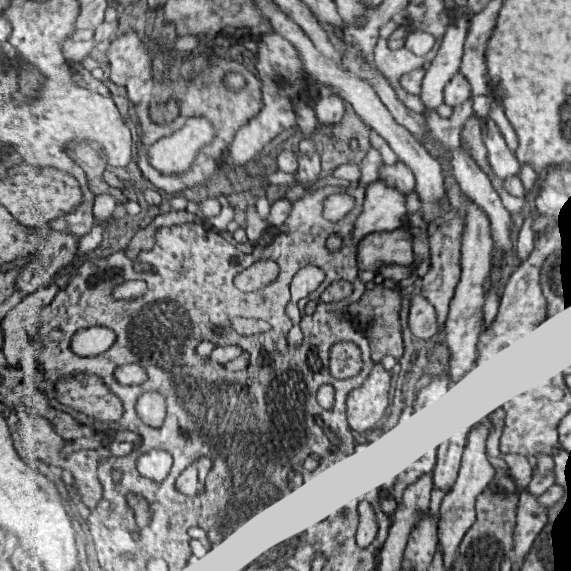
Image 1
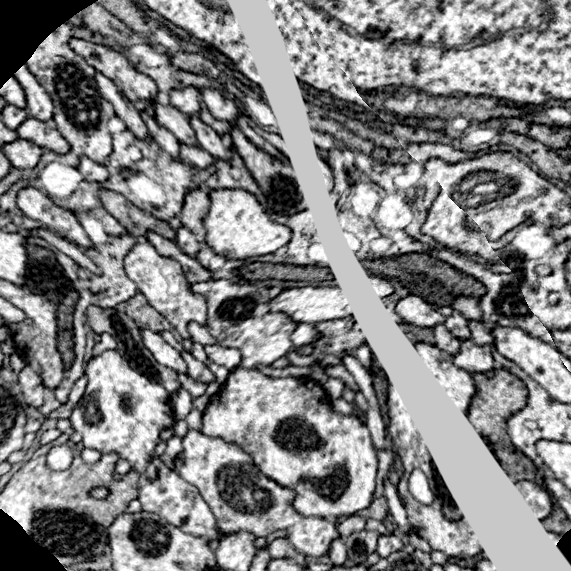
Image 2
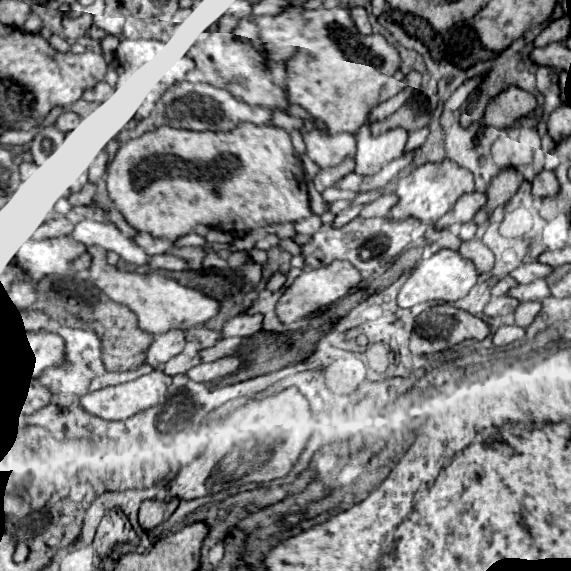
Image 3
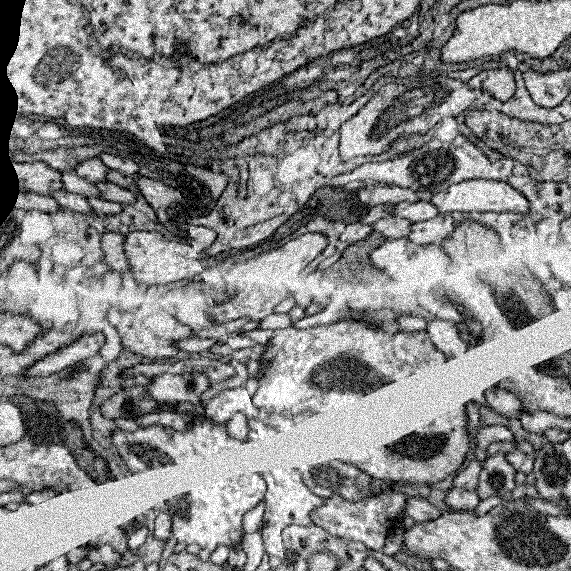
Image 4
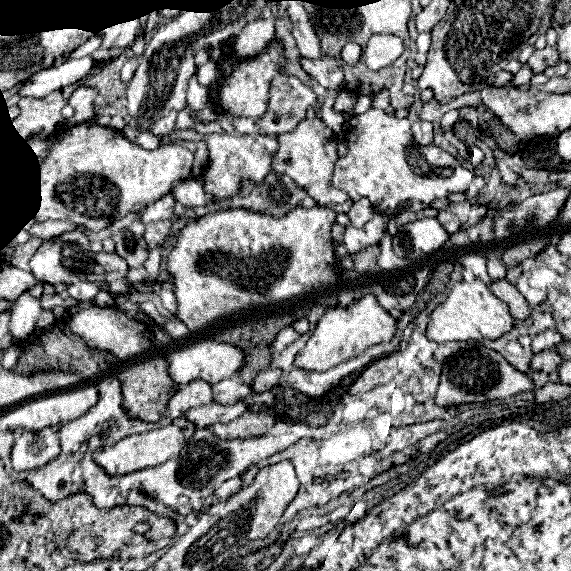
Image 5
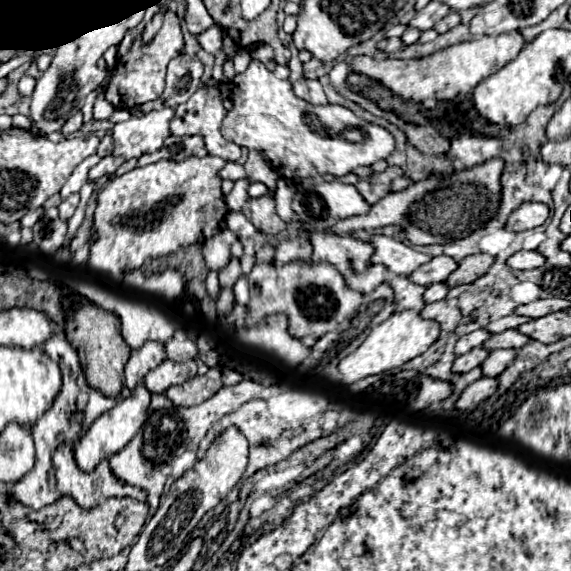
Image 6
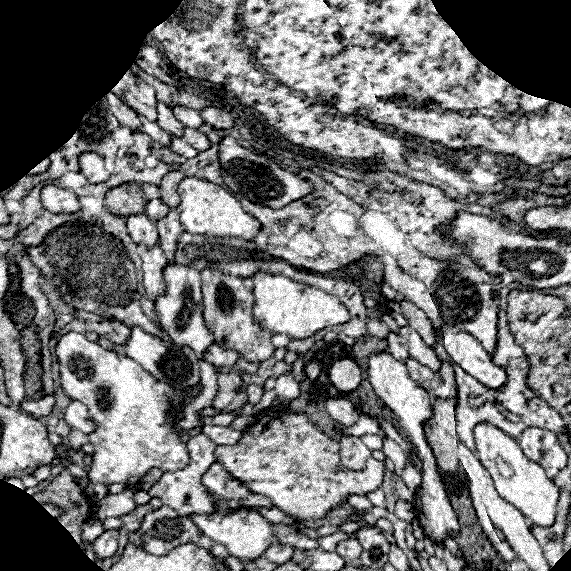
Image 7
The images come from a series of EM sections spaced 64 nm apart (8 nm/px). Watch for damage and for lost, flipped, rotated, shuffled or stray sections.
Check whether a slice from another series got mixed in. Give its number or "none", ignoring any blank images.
1

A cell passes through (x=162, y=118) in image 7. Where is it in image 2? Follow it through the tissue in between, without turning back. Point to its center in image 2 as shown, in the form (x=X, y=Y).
(x=175, y=121)

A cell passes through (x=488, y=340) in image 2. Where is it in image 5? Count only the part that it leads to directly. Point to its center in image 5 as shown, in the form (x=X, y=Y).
(x=209, y=414)

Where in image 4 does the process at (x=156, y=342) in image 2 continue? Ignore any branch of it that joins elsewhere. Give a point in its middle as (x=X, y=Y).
(x=167, y=387)

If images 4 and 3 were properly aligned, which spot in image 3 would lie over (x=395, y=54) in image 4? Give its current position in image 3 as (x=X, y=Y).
(x=274, y=509)

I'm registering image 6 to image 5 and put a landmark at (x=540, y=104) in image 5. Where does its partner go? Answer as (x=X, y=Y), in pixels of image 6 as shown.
(x=436, y=65)

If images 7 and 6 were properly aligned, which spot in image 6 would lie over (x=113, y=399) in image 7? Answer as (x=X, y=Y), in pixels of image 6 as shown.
(x=311, y=131)

